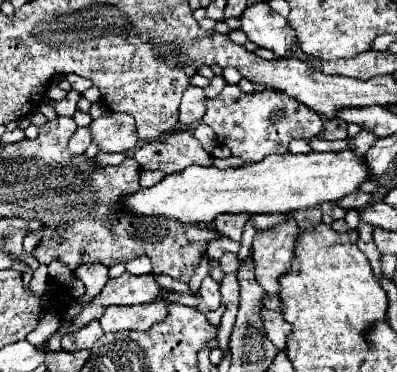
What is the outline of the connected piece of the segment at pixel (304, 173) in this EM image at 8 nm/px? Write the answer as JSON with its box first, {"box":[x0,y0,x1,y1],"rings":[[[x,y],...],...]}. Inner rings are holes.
{"box":[122,151,372,223],"rings":[[[338,151],[338,153],[306,153],[306,155],[268,155],[260,163],[242,165],[236,169],[220,171],[216,167],[200,167],[190,165],[182,173],[166,175],[164,181],[160,181],[156,187],[140,189],[138,193],[124,197],[122,203],[128,211],[134,215],[168,215],[174,219],[180,219],[182,223],[210,223],[220,213],[292,213],[296,209],[308,209],[314,205],[320,205],[324,201],[338,203],[342,197],[354,193],[364,181],[370,181],[372,175],[364,163],[364,157],[358,157],[354,151]]]}

